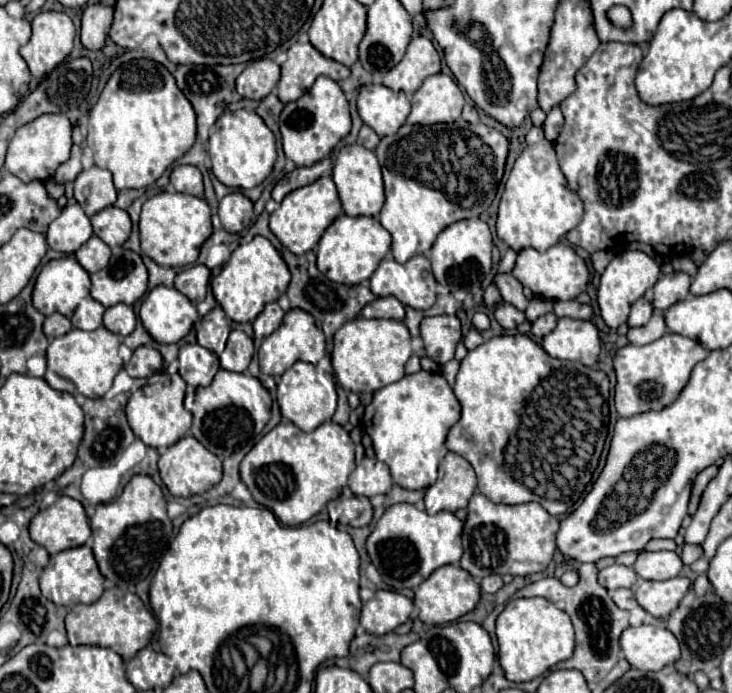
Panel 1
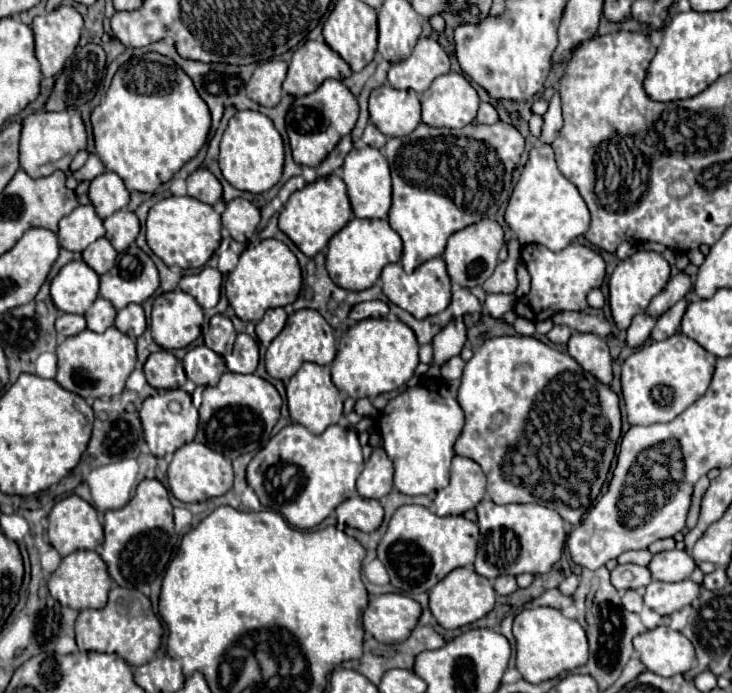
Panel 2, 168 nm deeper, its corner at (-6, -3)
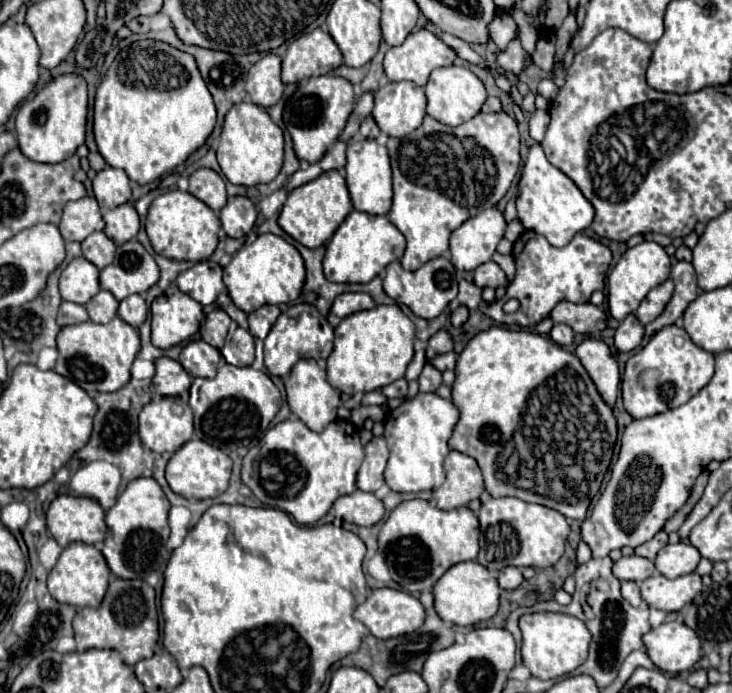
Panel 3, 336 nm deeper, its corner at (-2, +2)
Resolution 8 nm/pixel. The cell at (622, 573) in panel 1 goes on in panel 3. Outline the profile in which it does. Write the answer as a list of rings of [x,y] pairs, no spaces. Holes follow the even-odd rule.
[[[621,557],[615,565],[613,565],[613,575],[621,581],[637,581],[641,583],[643,579],[651,577],[655,573],[655,565],[653,561],[645,559],[645,557]]]

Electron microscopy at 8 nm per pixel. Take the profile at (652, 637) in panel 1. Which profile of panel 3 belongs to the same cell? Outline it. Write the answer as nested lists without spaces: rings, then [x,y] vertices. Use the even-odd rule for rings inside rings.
[[[669,621],[651,629],[643,643],[651,661],[669,673],[689,671],[701,659],[701,643],[695,631],[679,621]]]

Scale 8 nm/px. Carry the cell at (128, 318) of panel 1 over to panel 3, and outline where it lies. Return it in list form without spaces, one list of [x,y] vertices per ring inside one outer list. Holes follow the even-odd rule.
[[[129,295],[119,303],[119,317],[133,327],[141,327],[147,319],[147,305],[141,295]]]

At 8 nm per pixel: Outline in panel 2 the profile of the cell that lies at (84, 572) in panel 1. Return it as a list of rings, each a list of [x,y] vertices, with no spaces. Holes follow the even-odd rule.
[[[77,550],[69,556],[65,556],[59,564],[59,568],[49,578],[49,592],[51,596],[61,604],[69,606],[73,610],[85,610],[85,608],[103,608],[107,604],[107,594],[113,580],[107,574],[107,566],[101,560],[101,556],[93,550]]]

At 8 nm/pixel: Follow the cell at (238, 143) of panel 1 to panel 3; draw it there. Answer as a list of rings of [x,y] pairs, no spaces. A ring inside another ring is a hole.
[[[237,103],[229,109],[217,149],[223,175],[235,185],[259,185],[273,181],[283,165],[283,131],[271,121],[267,111],[255,103]]]

